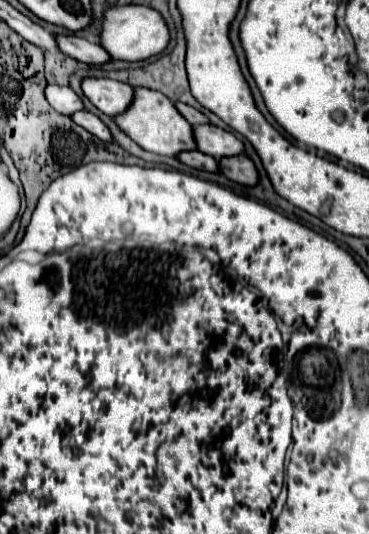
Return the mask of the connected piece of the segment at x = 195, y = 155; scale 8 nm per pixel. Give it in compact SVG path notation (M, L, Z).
M182 151L176 155L184 165L188 167L194 167L194 169L204 169L204 171L218 171L218 159L206 155L206 153L200 153L200 151Z

